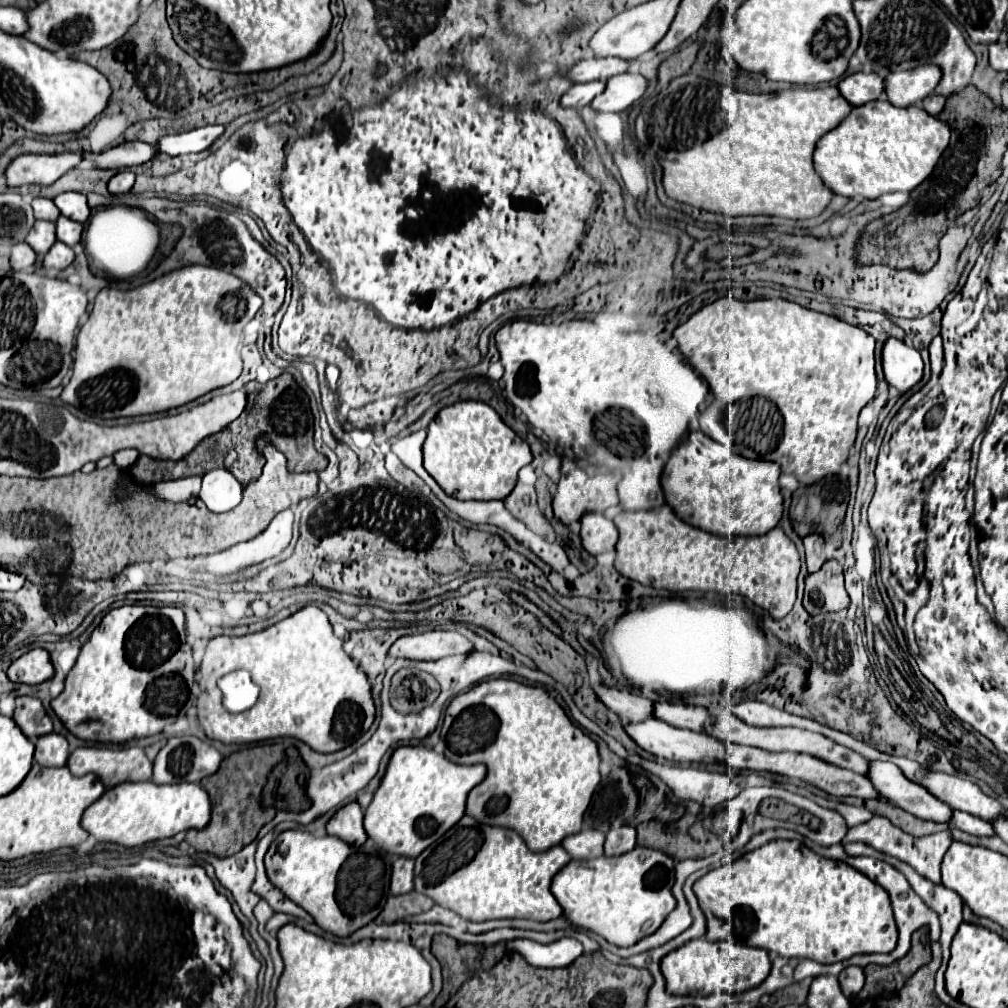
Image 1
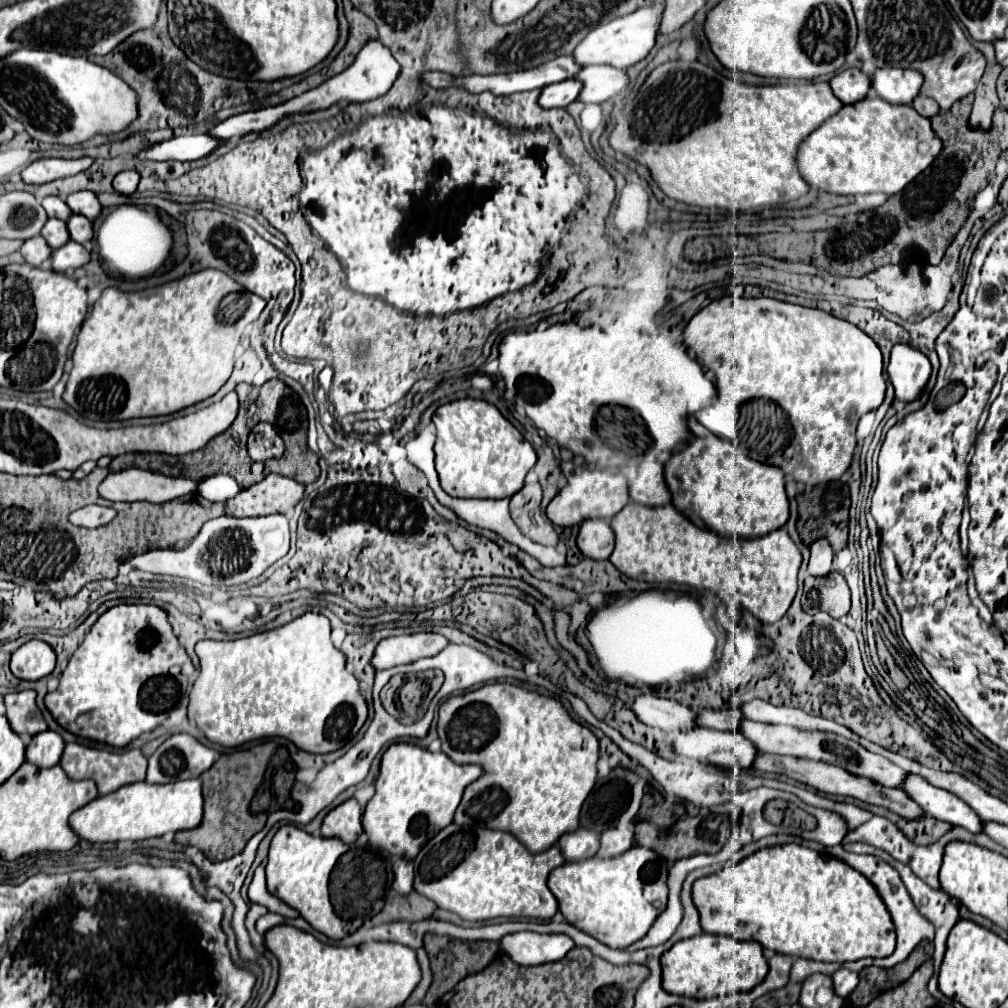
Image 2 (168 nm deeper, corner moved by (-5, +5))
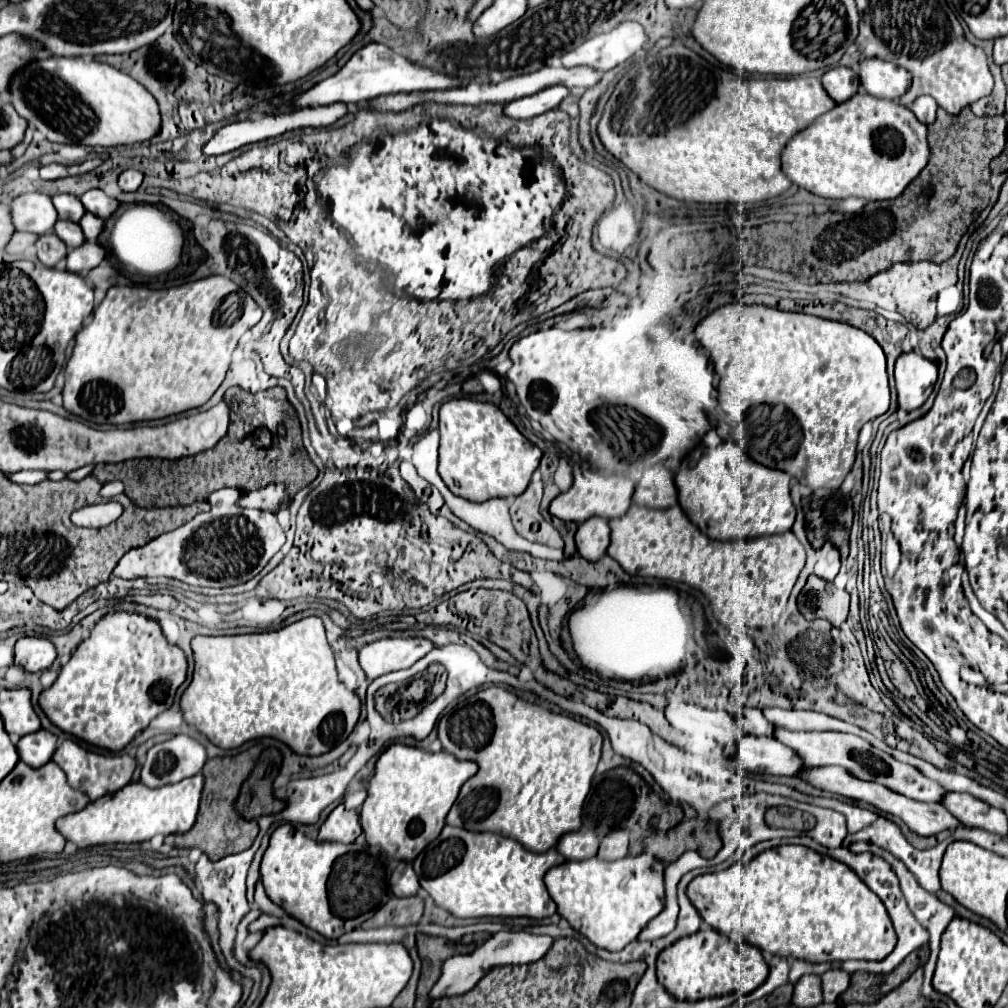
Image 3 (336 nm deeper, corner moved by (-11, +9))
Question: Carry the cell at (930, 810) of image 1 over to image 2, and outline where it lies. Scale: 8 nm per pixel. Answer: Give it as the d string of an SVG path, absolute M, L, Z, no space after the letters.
M908 774L904 780L904 790L912 800L916 800L924 812L936 820L944 820L952 826L962 826L972 834L982 832L980 816L958 796L928 784L922 776Z

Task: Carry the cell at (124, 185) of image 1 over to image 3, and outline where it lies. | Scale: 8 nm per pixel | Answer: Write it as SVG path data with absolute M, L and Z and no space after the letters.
M130 168L130 170L124 170L124 172L120 174L118 184L120 184L120 188L122 188L124 192L134 192L134 190L138 190L138 186L142 184L142 178L144 178L142 172Z

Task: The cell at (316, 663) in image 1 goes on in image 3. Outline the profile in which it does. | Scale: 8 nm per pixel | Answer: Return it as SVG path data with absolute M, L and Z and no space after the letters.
M318 616L302 618L274 632L196 636L192 650L196 662L194 678L180 700L184 720L220 748L238 748L248 740L270 736L288 744L296 754L320 756L346 740L360 718L360 698L338 678L334 650L326 640L324 622Z

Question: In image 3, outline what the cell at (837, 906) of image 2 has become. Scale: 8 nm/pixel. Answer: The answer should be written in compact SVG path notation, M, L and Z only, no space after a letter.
M806 846L770 848L746 864L736 862L728 870L702 874L690 882L688 898L710 928L736 942L744 940L760 950L786 958L802 958L810 962L882 960L894 950L898 940L882 900L866 888L858 874L850 872L846 864Z

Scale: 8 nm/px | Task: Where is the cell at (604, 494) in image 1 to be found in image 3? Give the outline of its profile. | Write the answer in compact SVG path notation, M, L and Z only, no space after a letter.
M578 464L574 466L574 484L568 492L558 494L552 504L550 504L550 514L564 520L564 522L584 522L592 516L600 516L600 518L618 518L622 516L630 502L632 502L632 494L634 494L634 482L626 476L620 474L600 474L600 472L592 472L592 470L584 470Z

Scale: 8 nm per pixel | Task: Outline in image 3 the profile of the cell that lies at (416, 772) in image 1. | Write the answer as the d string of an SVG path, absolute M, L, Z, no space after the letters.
M390 744L376 762L368 798L360 812L360 824L368 840L366 851L380 851L370 854L383 860L386 855L380 850L382 848L390 858L412 862L426 844L438 838L462 784L476 772L476 762L462 762L448 752L434 754L416 746Z

